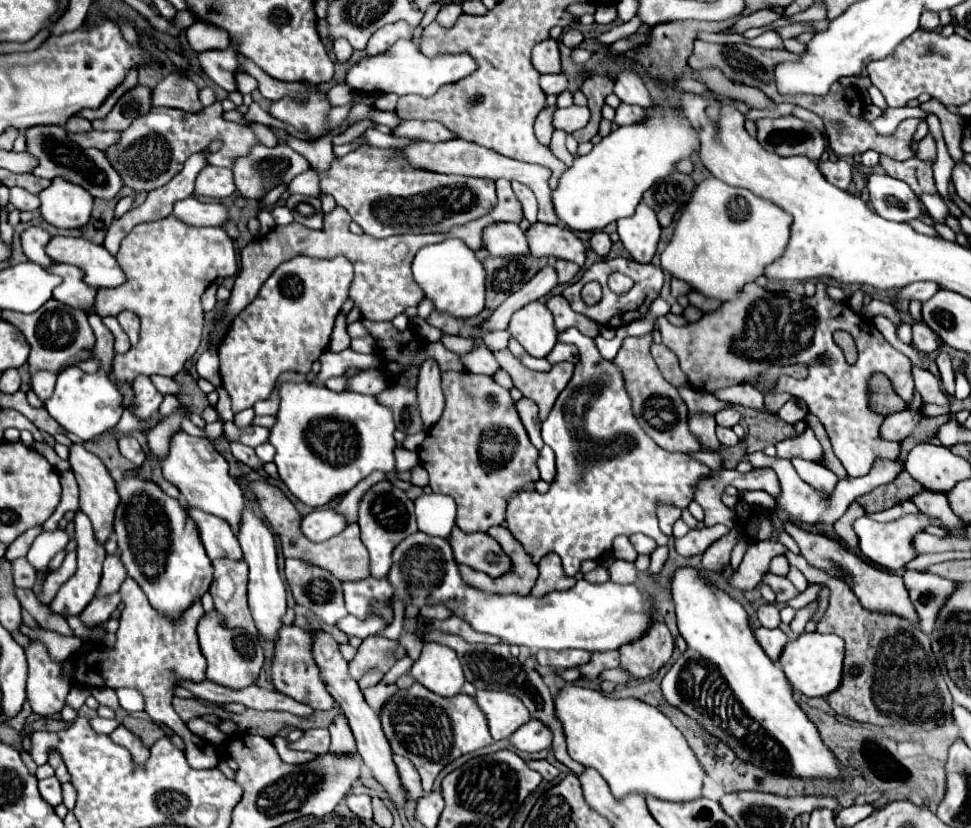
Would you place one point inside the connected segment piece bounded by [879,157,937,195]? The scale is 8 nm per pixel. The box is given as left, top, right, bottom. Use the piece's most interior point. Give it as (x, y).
(917, 174)

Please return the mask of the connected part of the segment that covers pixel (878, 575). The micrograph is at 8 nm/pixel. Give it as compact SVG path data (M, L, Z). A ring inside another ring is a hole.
M785 521L783 525L785 525L785 531L801 547L801 555L807 559L807 563L817 567L817 569L827 571L831 577L841 577L843 581L847 581L847 585L853 589L853 593L859 597L859 601L861 601L861 605L865 605L865 609L869 609L869 611L887 611L887 613L893 613L893 615L899 615L907 621L911 621L911 623L917 623L917 613L915 613L915 609L909 601L909 595L907 595L907 589L905 589L905 583L903 583L901 575L867 563L865 559L861 559L859 555L849 551L839 541L829 539L821 533L805 531L799 525L793 525L791 521Z

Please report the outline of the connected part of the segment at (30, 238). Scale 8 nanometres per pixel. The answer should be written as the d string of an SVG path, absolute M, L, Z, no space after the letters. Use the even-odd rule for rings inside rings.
M29 227L23 237L21 237L21 243L23 243L23 253L29 257L29 261L41 265L41 267L51 267L53 265L53 259L47 257L45 253L45 245L49 243L51 235L47 231L43 231L41 227Z

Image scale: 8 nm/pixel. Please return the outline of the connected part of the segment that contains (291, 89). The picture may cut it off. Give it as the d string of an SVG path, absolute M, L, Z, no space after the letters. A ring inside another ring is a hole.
M245 61L245 69L251 77L255 77L259 81L259 91L265 99L269 101L279 101L281 97L293 97L295 101L303 101L305 99L305 87L303 83L283 83L277 81L273 77L269 77L267 73L263 73L253 61Z

